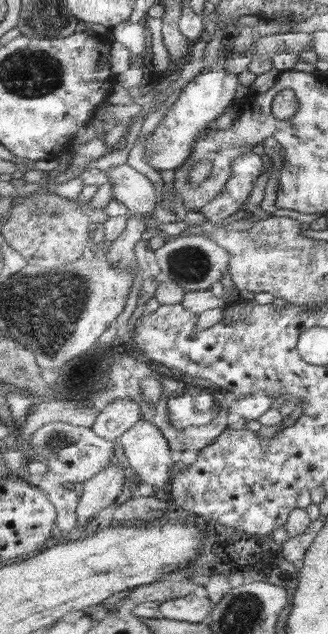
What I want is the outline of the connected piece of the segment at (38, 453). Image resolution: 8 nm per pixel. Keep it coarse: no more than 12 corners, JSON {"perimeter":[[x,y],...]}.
{"perimeter":[[53,421],[26,441],[47,461],[39,486],[58,533],[75,536],[83,483],[113,461],[115,441]]}

